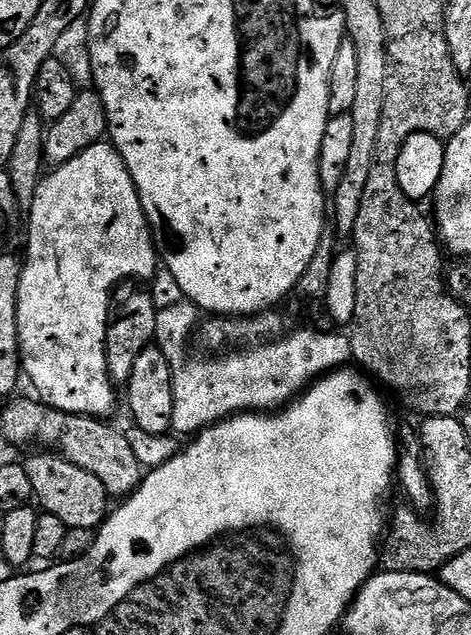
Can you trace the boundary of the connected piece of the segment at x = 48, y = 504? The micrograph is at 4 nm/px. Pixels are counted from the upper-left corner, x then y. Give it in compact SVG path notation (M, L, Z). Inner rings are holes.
M35 451L31 458L25 461L29 471L29 480L33 483L35 492L34 500L39 501L38 508L49 515L57 515L61 523L65 523L68 529L87 528L98 530L99 526L107 520L109 512L109 494L97 479L89 471L69 463L64 457L54 451Z

